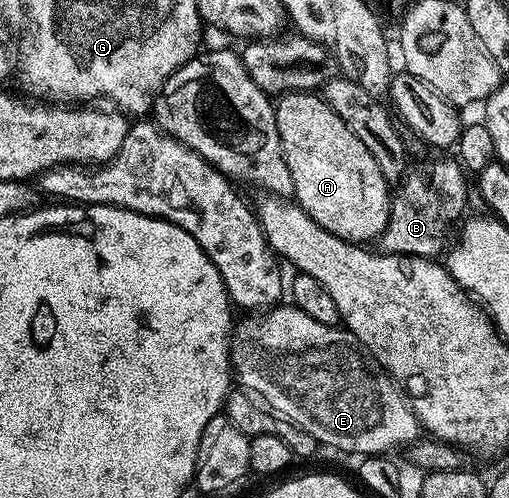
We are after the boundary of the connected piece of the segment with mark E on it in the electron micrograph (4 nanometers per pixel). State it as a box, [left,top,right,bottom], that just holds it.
[231,305,423,457]

